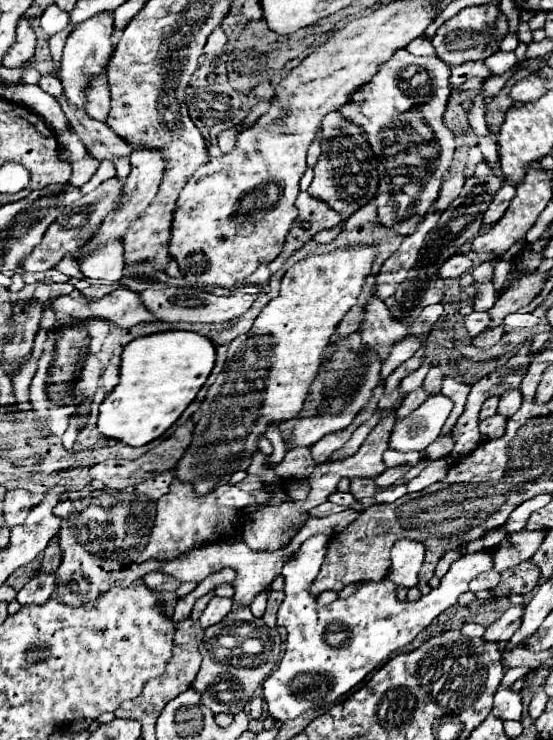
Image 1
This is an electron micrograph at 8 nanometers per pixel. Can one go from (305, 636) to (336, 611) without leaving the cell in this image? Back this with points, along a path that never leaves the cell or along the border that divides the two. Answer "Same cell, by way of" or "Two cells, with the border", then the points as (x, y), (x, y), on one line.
Same cell, by way of (314, 629)

